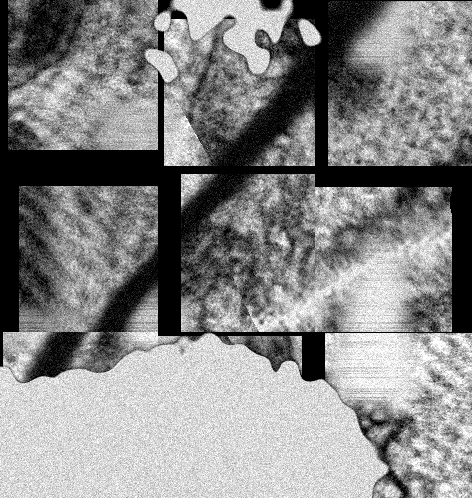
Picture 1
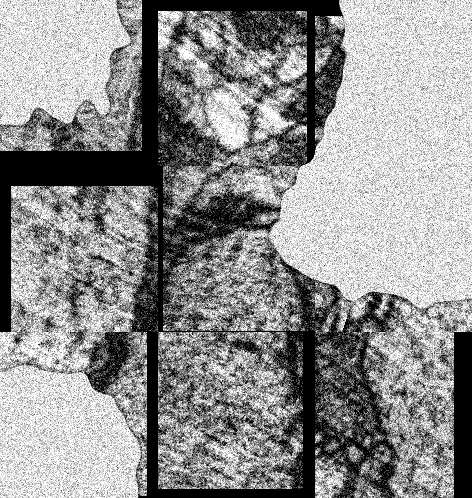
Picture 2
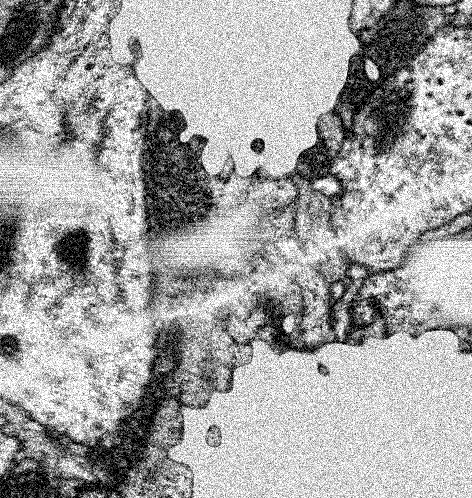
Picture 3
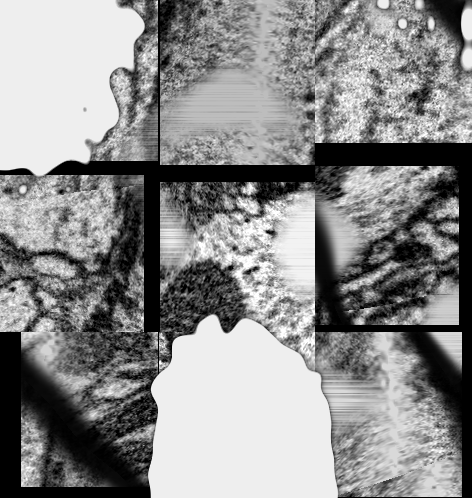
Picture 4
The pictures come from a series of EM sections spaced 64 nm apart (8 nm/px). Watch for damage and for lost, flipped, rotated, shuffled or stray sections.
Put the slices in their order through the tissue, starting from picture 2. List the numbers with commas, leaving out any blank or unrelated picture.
2, 4, 1, 3

